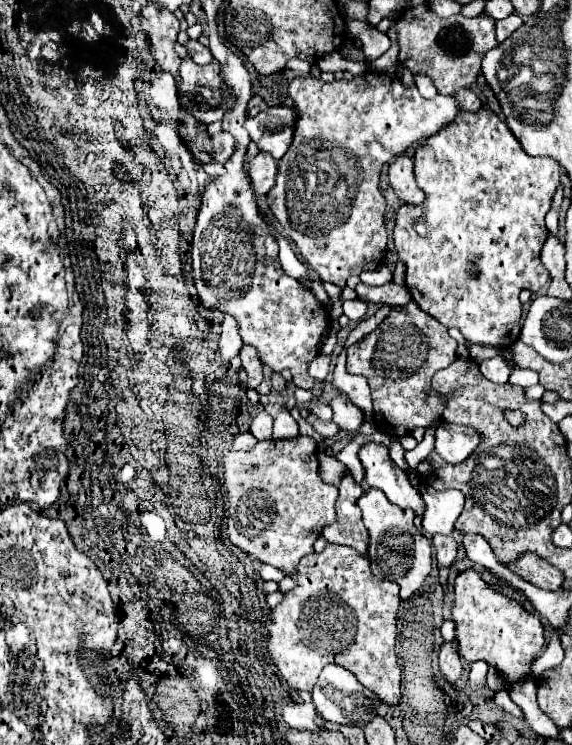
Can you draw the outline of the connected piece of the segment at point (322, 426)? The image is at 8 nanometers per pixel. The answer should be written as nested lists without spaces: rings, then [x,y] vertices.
[[[315,420],[313,428],[325,438],[331,438],[331,436],[335,436],[339,432],[339,426],[335,422],[323,422],[323,420]]]

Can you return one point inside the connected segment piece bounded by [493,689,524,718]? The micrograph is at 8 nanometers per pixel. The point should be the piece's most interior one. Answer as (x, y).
(501, 698)

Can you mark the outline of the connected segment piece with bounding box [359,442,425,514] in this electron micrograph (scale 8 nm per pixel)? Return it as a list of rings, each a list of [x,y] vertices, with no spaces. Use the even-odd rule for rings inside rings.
[[[374,442],[363,444],[359,448],[359,460],[365,468],[367,484],[383,490],[389,502],[403,508],[413,508],[417,514],[425,510],[421,494],[411,486],[407,474],[391,462],[385,446]]]

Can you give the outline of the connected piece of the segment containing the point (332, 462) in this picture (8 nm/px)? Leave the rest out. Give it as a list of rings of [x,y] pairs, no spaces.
[[[319,452],[317,458],[319,458],[319,476],[321,476],[321,480],[327,482],[327,484],[337,486],[339,478],[347,472],[347,468],[341,462],[337,462],[337,458],[325,456],[323,452]]]

